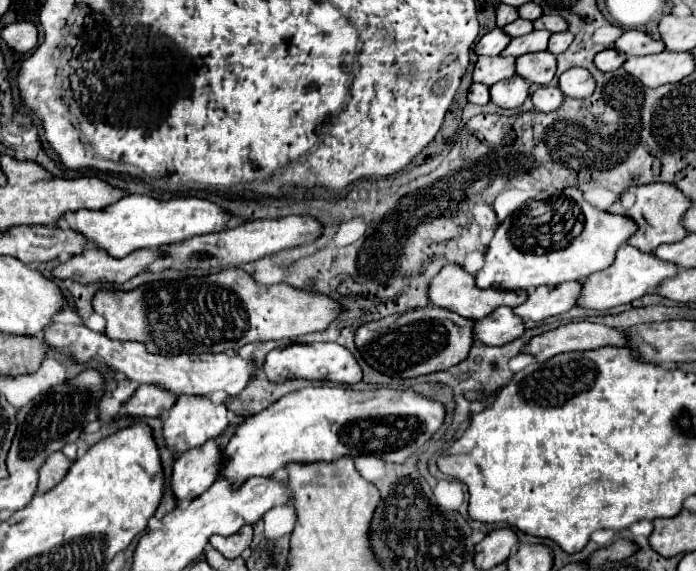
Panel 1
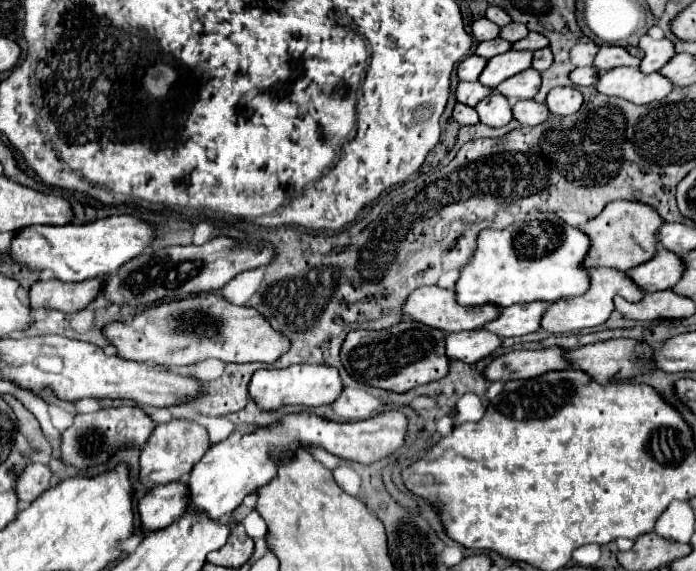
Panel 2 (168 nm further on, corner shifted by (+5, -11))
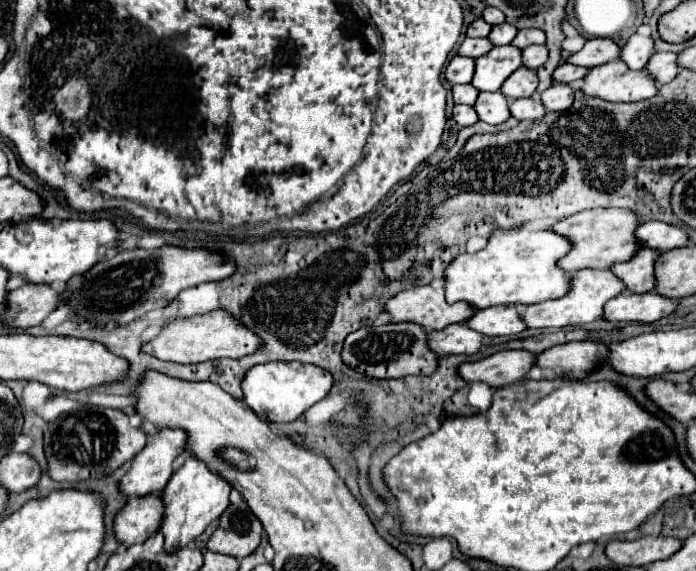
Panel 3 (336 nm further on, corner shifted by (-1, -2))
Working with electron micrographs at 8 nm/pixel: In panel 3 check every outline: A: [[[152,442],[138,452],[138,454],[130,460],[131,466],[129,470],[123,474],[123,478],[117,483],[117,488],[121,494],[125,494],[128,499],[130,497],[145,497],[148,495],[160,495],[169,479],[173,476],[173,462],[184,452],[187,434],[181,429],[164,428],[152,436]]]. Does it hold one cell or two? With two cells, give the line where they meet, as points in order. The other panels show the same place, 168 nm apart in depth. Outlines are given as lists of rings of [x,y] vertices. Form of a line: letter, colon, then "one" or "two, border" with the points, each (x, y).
A: one

